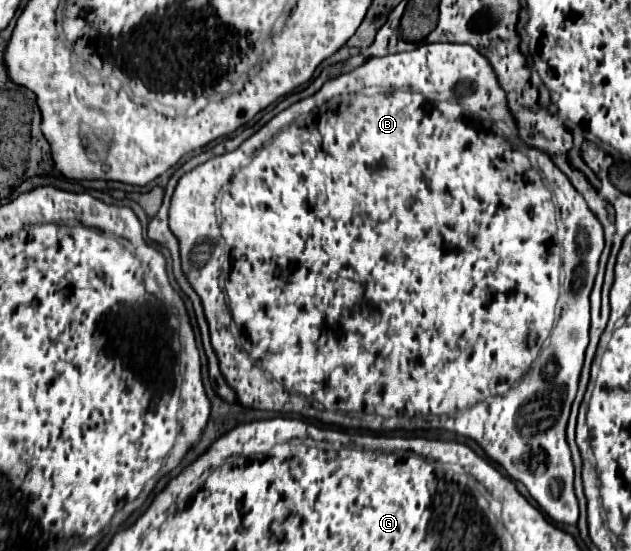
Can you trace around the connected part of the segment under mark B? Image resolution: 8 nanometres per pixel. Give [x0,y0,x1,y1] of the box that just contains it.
[170,42,604,524]

